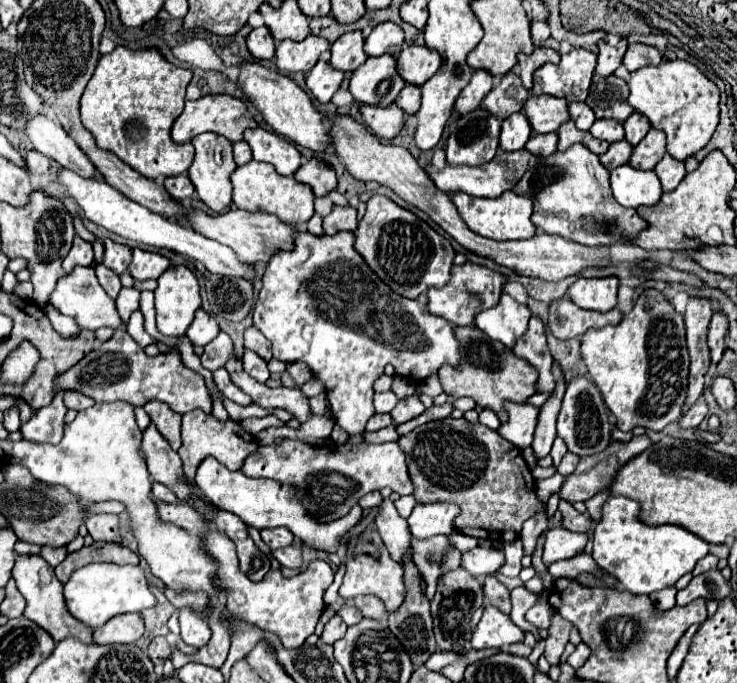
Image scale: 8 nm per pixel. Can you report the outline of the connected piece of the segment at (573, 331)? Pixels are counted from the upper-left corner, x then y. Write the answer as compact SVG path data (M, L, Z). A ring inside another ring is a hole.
M561 298L551 304L549 310L549 328L555 338L567 340L585 334L589 328L603 328L607 324L619 324L623 314L615 308L605 314L581 310L571 300Z

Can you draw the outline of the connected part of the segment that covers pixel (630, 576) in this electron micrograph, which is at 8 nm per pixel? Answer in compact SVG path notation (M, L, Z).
M609 496L603 504L601 520L595 526L593 536L593 560L615 576L623 588L631 594L653 594L673 586L683 574L691 572L703 556L709 552L709 544L677 526L647 526L639 518L639 502L625 496Z

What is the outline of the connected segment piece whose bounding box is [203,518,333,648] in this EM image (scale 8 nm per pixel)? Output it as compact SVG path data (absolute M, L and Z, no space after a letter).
M211 518L207 520L207 532L203 536L203 550L209 556L215 556L219 560L219 572L215 576L215 584L219 584L219 590L227 592L227 610L235 616L239 616L245 622L251 622L267 632L273 632L279 636L285 648L299 648L305 644L305 640L315 632L317 620L321 612L325 610L323 604L323 592L333 582L333 570L327 562L315 560L307 566L307 570L285 578L279 570L269 570L261 582L251 582L237 566L235 556L235 544L223 534Z

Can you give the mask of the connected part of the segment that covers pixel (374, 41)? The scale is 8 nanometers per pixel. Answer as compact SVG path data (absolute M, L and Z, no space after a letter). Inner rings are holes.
M385 22L373 28L373 32L365 40L363 50L367 56L373 56L373 58L383 54L391 54L397 58L397 54L401 52L401 46L403 46L403 30L393 22Z

